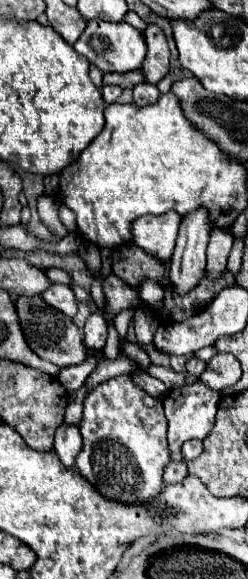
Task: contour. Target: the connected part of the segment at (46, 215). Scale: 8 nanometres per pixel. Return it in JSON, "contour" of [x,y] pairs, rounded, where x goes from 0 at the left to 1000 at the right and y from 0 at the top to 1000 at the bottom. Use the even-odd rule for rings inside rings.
{"contour":[[[161,339],[149,345],[149,363],[165,385],[202,399],[242,411],[274,404],[266,390],[246,385],[234,373],[234,352],[210,340]]]}

